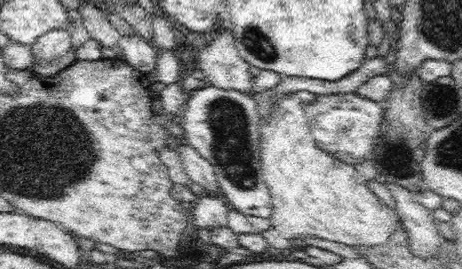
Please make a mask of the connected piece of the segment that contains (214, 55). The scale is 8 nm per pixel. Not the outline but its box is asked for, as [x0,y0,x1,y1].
[194,26,255,96]

